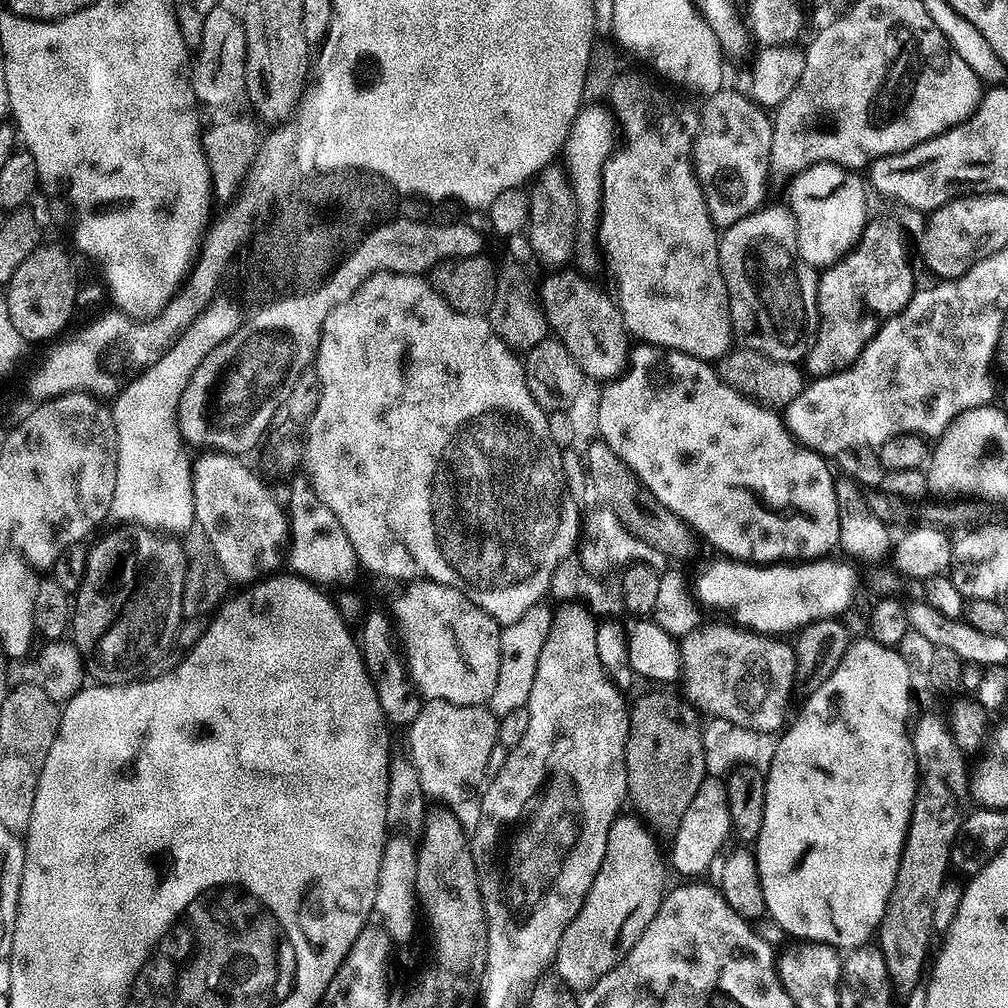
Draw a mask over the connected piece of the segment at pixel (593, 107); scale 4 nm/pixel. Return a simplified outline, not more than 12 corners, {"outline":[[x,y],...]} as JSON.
{"outline":[[600,102],[581,107],[562,167],[581,217],[601,211],[604,164],[618,121]]}

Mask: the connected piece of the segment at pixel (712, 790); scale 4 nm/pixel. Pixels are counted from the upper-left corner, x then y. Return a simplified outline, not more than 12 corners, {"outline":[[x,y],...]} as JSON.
{"outline":[[705,776],[671,837],[694,878],[730,840],[726,783]]}

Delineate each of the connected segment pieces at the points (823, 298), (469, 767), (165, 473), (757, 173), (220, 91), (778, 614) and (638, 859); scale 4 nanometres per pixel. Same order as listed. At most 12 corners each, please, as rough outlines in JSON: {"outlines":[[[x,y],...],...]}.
{"outlines":[[[895,226],[819,273],[812,378],[849,368],[917,288]],[[424,700],[407,725],[425,797],[456,806],[487,777],[498,718]],[[212,301],[110,404],[110,516],[196,524],[176,411],[194,370],[242,320]],[[704,100],[692,167],[717,229],[765,201],[772,121]],[[221,4],[203,20],[190,70],[201,105],[245,93],[243,19]],[[716,558],[694,592],[779,637],[835,617],[856,592],[833,558]],[[635,815],[566,926],[559,983],[583,994],[650,926],[666,891]]]}

